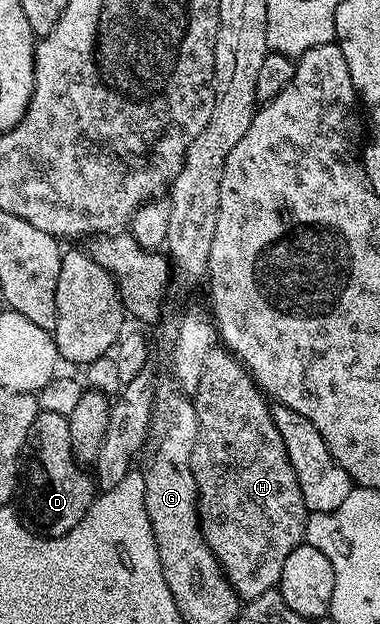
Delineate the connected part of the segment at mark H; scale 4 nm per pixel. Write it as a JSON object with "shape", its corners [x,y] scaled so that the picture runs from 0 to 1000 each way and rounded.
{"shape":[[[584,554],[547,561],[537,599],[526,599],[526,619],[505,630],[505,639],[521,671],[521,694],[500,739],[505,760],[516,766],[521,835],[532,859],[584,905],[605,941],[639,963],[655,965],[729,938],[758,888],[797,870],[811,822],[789,792],[789,772],[779,772],[768,740],[758,740],[758,721],[747,721],[747,702],[737,702],[737,689],[726,689],[703,636],[613,564]]]}

